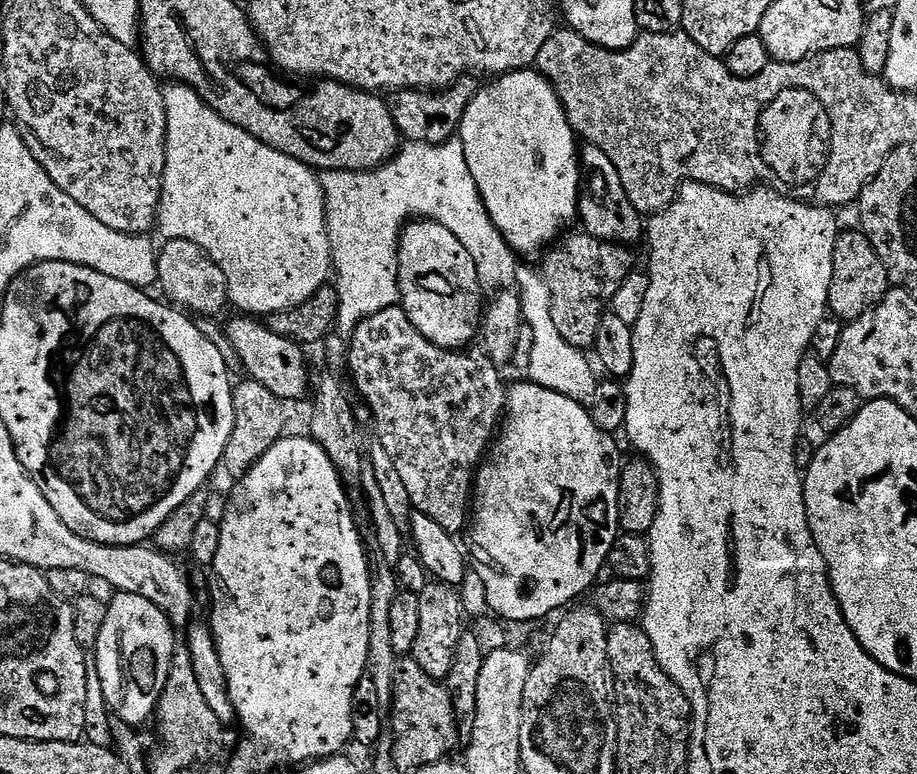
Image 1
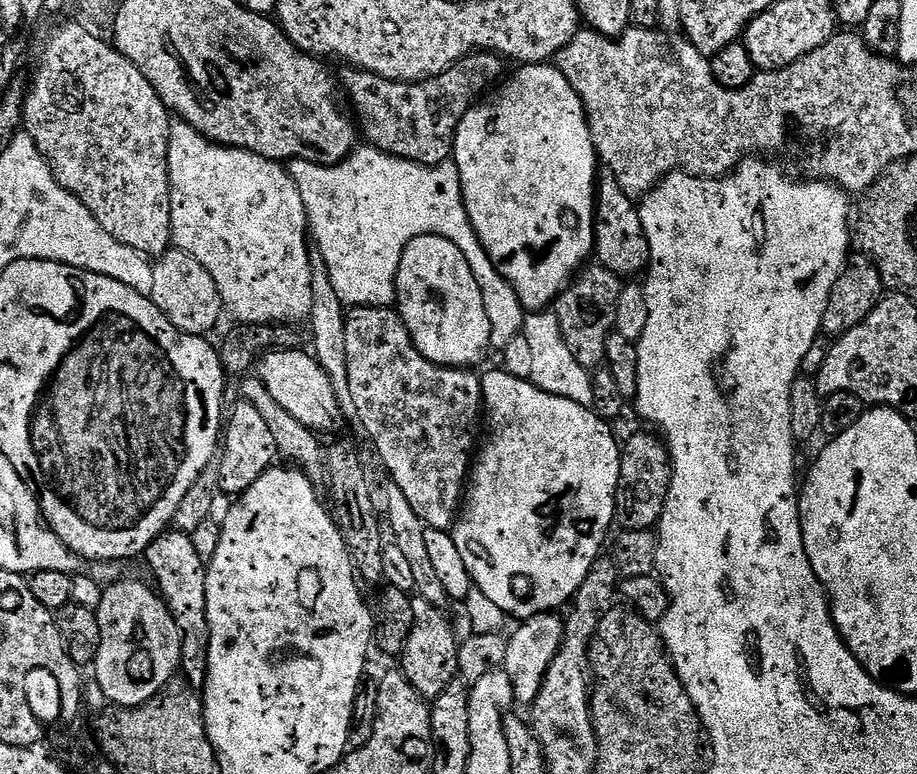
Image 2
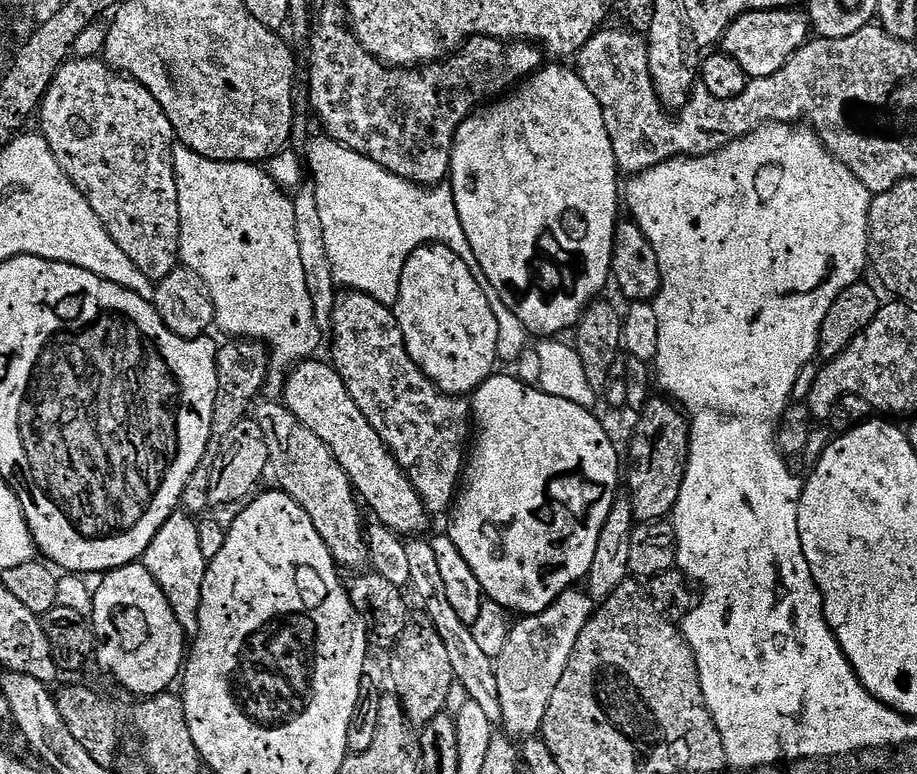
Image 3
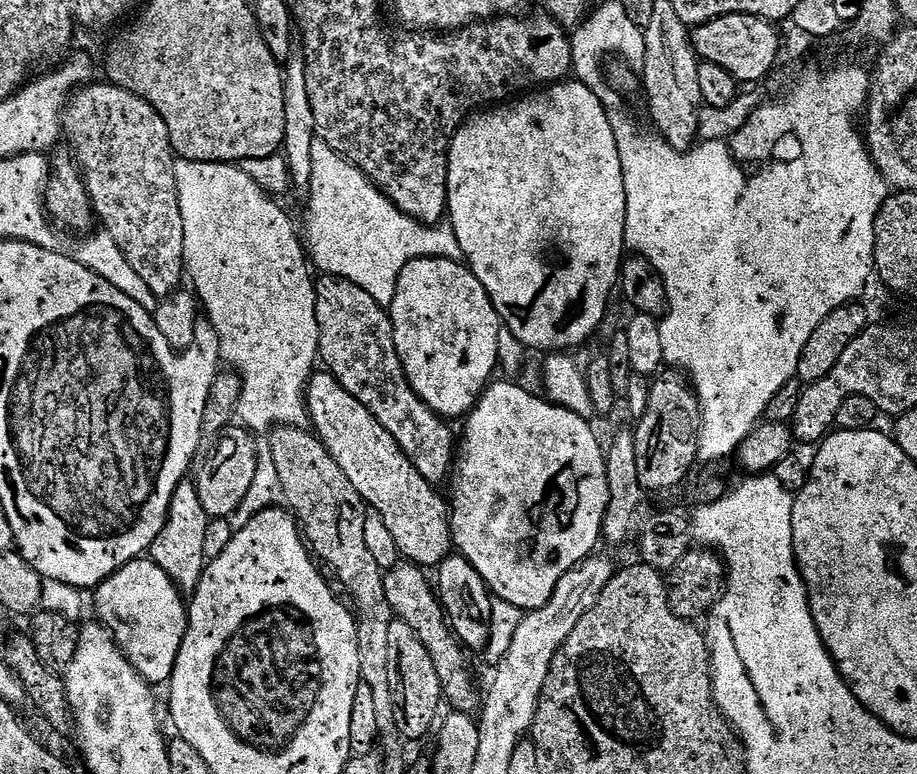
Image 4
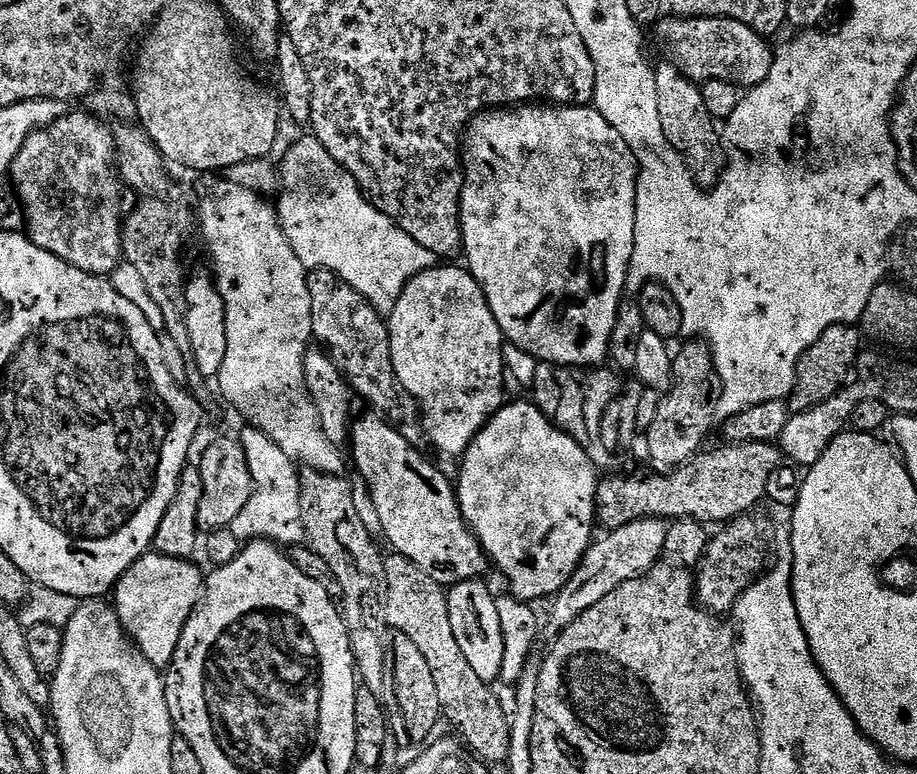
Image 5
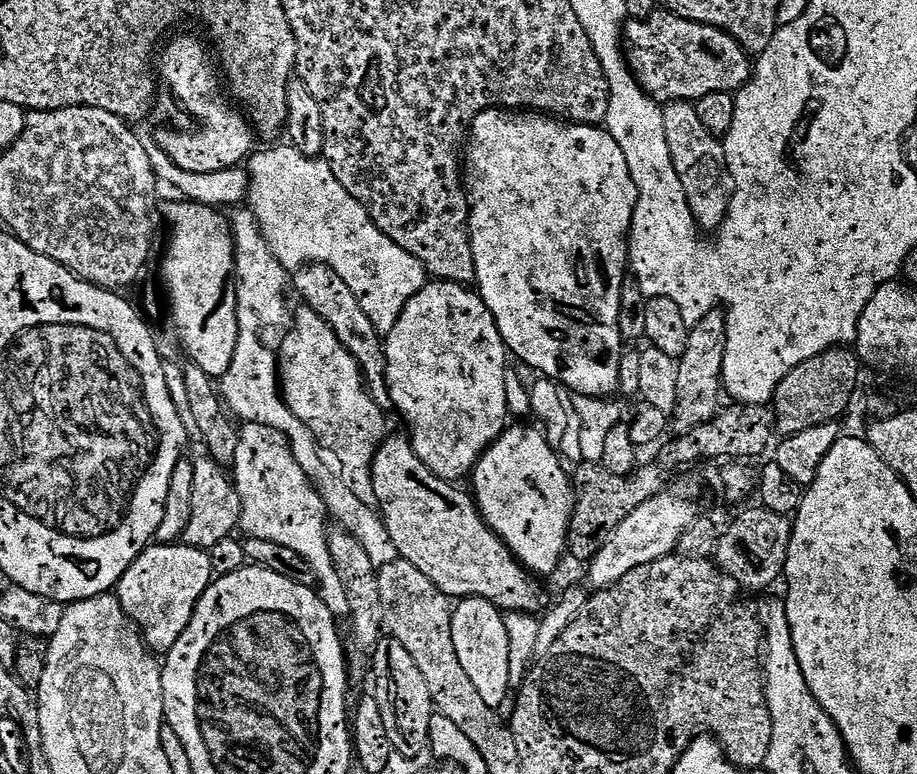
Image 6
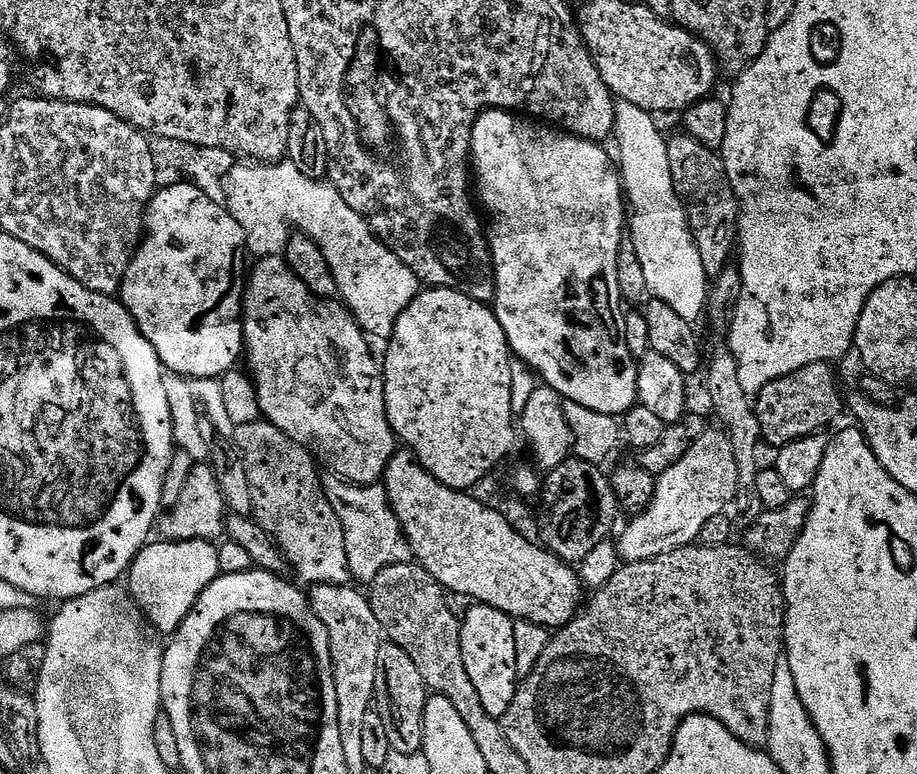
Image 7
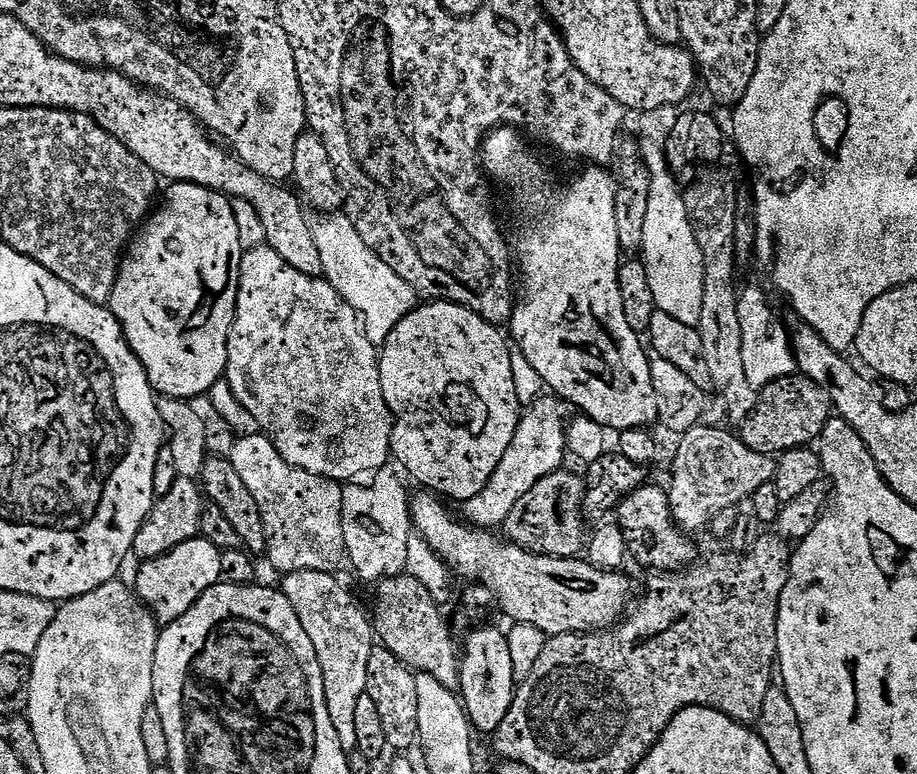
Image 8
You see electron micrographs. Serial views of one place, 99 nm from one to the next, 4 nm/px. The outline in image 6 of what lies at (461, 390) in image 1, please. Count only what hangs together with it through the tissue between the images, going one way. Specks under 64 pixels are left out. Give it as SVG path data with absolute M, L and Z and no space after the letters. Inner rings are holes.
M311 262L295 269L290 284L294 292L296 288L297 294L308 303L305 305L310 311L318 314L328 323L330 330L334 330L338 342L342 342L342 346L350 350L360 367L360 375L364 377L366 391L372 401L382 410L391 409L392 399L384 377L384 340L376 333L374 326L370 326L370 318L366 318L362 306L358 306L358 298L354 298L350 286L346 286L346 282L342 282L342 278L338 278L338 274L330 270L330 266Z

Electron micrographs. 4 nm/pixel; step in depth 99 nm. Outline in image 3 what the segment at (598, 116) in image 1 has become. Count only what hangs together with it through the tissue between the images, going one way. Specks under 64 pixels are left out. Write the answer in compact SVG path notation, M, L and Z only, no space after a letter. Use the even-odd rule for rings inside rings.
M608 26L595 32L574 57L575 71L580 73L582 82L590 86L590 94L598 98L598 106L602 106L602 118L606 118L606 134L610 134L610 146L614 146L617 169L627 174L645 172L667 160L709 156L724 147L718 139L702 142L702 134L715 135L732 128L732 108L744 108L744 102L738 98L736 104L727 104L732 98L714 98L710 90L697 86L692 89L686 106L679 109L677 116L680 117L671 120L669 109L661 104L652 84L647 39L621 28Z

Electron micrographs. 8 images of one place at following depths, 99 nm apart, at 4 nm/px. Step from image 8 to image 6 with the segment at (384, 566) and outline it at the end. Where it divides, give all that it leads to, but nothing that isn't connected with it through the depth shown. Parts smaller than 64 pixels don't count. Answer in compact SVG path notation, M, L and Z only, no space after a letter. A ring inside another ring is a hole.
M242 210L233 211L232 213L236 213L233 214L232 220L230 219L230 233L232 236L232 242L236 254L236 270L234 273L234 280L236 286L236 313L238 314L238 346L234 350L234 362L230 362L230 370L226 370L226 374L222 378L222 399L226 405L227 411L231 413L233 417L239 418L239 416L241 416L241 421L247 422L249 424L261 424L262 426L270 426L274 430L278 430L281 434L285 436L285 438L287 438L288 443L292 446L292 453L294 454L294 458L298 458L298 466L302 466L302 470L306 470L306 478L310 478L310 482L316 485L320 495L323 496L324 507L330 513L331 519L335 521L335 523L337 520L338 523L342 524L344 526L343 531L347 533L347 535L358 538L360 545L362 546L362 550L366 550L366 554L370 557L370 562L373 564L374 567L379 570L382 566L386 566L390 562L394 562L396 559L398 559L394 542L390 538L390 534L388 533L388 531L386 530L386 526L384 525L384 517L380 515L379 511L377 511L376 508L371 508L370 506L366 506L362 502L358 502L358 498L354 498L354 494L352 492L342 490L339 475L337 475L337 473L333 471L333 469L331 472L331 470L328 469L322 461L320 461L320 456L322 457L322 449L316 437L313 436L312 431L308 429L293 412L290 411L290 409L288 408L288 401L285 400L282 395L280 378L278 375L278 356L275 351L272 353L271 350L268 349L266 345L264 345L264 340L262 337L260 337L260 327L262 327L263 324L267 322L268 316L280 316L283 314L284 291L289 291L290 288L290 272L289 269L281 266L279 258L277 258L276 255L272 253L272 248L268 245L268 241L264 239L264 234L260 231L260 223L258 223L258 221L256 220L256 216L254 215L254 213L252 213L251 210L244 210L244 212L238 211Z

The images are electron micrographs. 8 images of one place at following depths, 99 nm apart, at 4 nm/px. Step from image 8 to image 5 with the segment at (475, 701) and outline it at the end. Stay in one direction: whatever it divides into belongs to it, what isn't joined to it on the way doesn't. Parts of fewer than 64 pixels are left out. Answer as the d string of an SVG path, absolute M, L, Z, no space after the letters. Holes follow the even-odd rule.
M483 579L463 580L461 584L453 584L447 589L448 605L450 606L450 626L454 630L454 638L458 638L458 647L466 654L466 662L474 669L478 678L489 682L500 679L502 670L502 622L498 622L498 606L494 592L484 585Z

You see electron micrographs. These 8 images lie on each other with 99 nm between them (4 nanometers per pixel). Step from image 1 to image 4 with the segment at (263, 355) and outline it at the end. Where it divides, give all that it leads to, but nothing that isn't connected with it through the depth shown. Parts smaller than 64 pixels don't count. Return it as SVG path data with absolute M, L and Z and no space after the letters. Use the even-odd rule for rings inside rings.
M317 371L308 381L306 403L311 425L316 426L316 428L314 427L315 435L319 436L328 453L334 458L334 462L338 462L338 466L342 466L346 478L350 478L350 486L354 486L354 490L358 490L365 505L375 515L380 516L382 522L386 522L386 527L390 529L394 542L398 542L401 557L405 561L419 564L425 570L439 569L440 565L453 555L454 545L450 527L450 504L445 497L443 500L436 493L439 492L437 485L426 482L426 478L422 478L422 474L418 474L418 470L414 470L410 458L406 458L406 454L398 446L398 442L390 434L390 430L386 430L386 426L382 426L382 422L378 422L378 418L374 418L374 414L370 414L370 410L366 410L366 406L362 406L362 402L358 402L358 398L351 396L332 377L331 372Z

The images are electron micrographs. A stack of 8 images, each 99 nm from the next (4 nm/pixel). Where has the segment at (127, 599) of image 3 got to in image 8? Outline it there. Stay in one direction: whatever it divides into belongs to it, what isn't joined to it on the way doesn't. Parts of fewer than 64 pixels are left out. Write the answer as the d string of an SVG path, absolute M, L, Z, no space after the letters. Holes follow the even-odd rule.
M203 538L182 542L182 546L139 565L141 568L136 576L134 591L161 625L173 624L182 618L182 614L186 614L186 610L190 610L190 606L194 606L194 602L198 602L206 589L221 583L220 554L221 549Z

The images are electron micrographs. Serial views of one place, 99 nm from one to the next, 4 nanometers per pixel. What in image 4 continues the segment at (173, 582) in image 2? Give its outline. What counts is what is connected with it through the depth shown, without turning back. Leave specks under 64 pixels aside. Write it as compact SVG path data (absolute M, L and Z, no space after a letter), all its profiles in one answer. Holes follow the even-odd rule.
M185 478L176 487L168 507L168 516L164 519L162 530L154 538L150 549L150 558L176 583L181 593L195 592L198 582L204 577L206 561L202 545L206 539L206 526L210 517L202 506L202 498L196 489L197 481Z

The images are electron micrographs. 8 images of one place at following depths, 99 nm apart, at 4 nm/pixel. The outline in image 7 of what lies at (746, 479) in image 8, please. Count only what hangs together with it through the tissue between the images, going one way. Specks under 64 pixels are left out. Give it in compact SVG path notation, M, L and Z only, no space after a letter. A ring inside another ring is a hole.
M707 430L690 446L682 460L662 473L656 482L656 493L648 507L639 514L633 515L632 520L624 528L620 536L620 556L624 564L637 564L643 560L653 560L655 556L666 556L669 552L695 545L702 534L702 526L715 515L722 515L729 503L732 502L734 487L734 465L736 455L732 452L732 443L728 441L723 431Z

